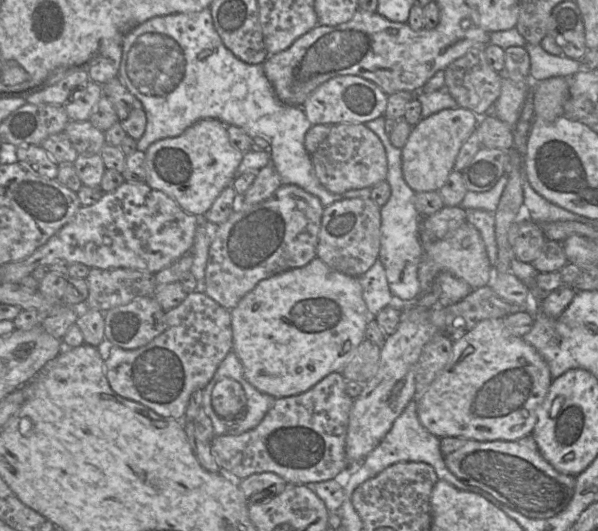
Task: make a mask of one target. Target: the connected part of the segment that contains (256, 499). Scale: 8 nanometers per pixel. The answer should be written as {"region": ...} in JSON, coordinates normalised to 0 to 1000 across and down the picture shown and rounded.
{"region":[[[455,889],[421,893],[395,908],[416,951],[446,945],[483,915],[473,900]]]}

